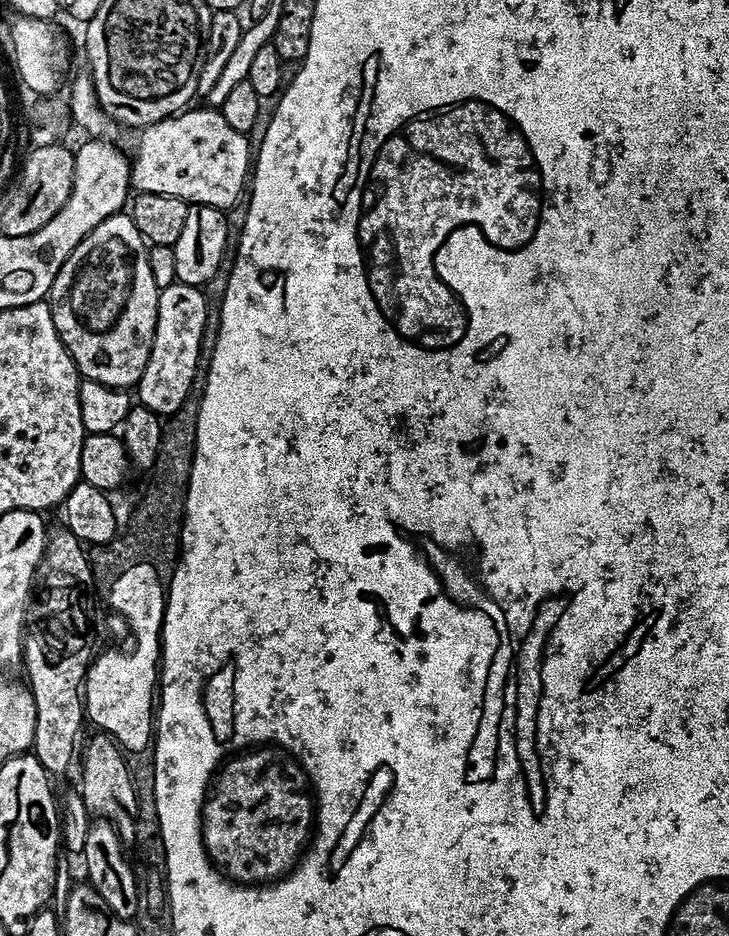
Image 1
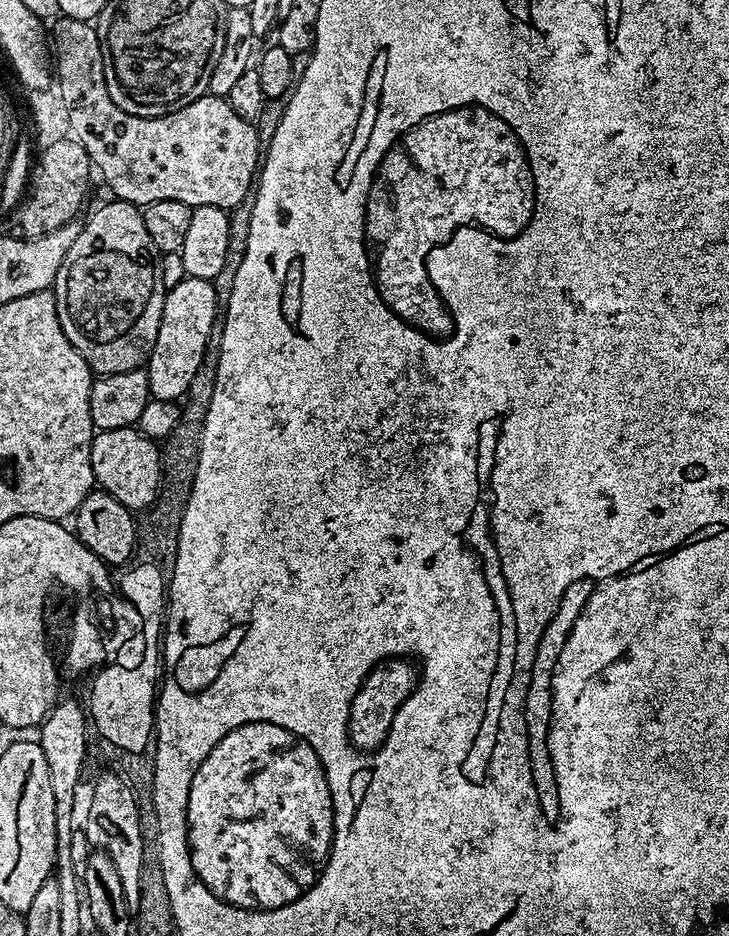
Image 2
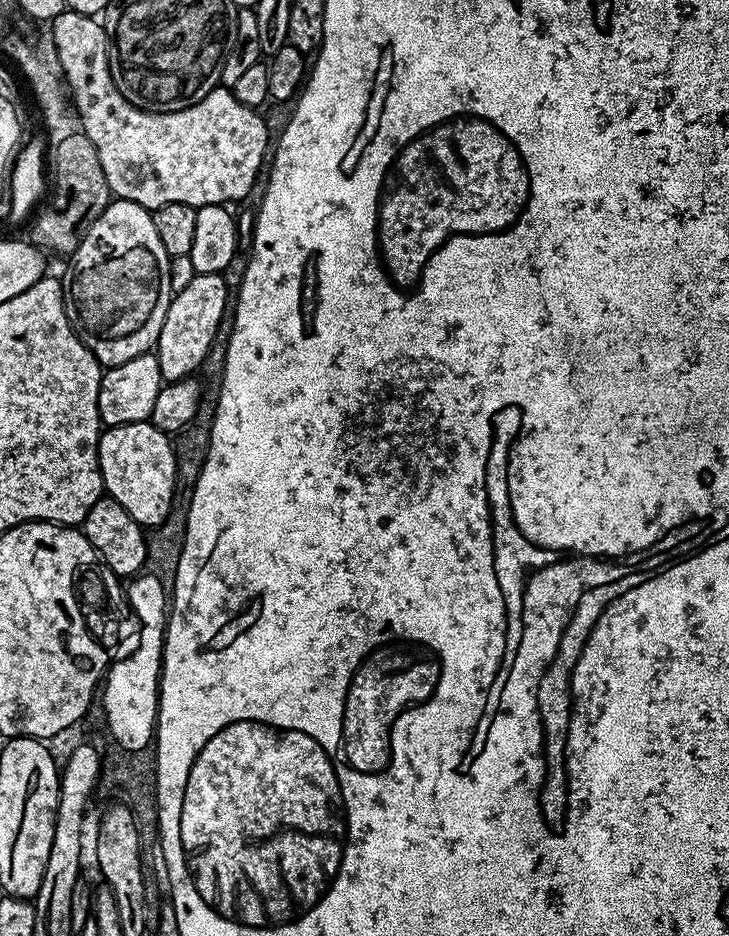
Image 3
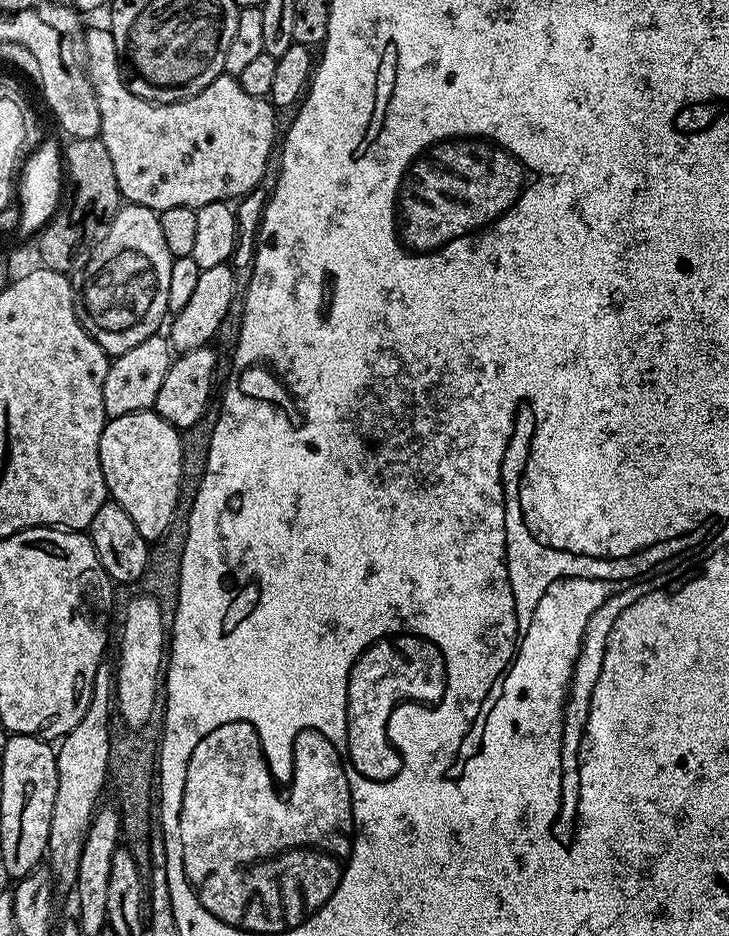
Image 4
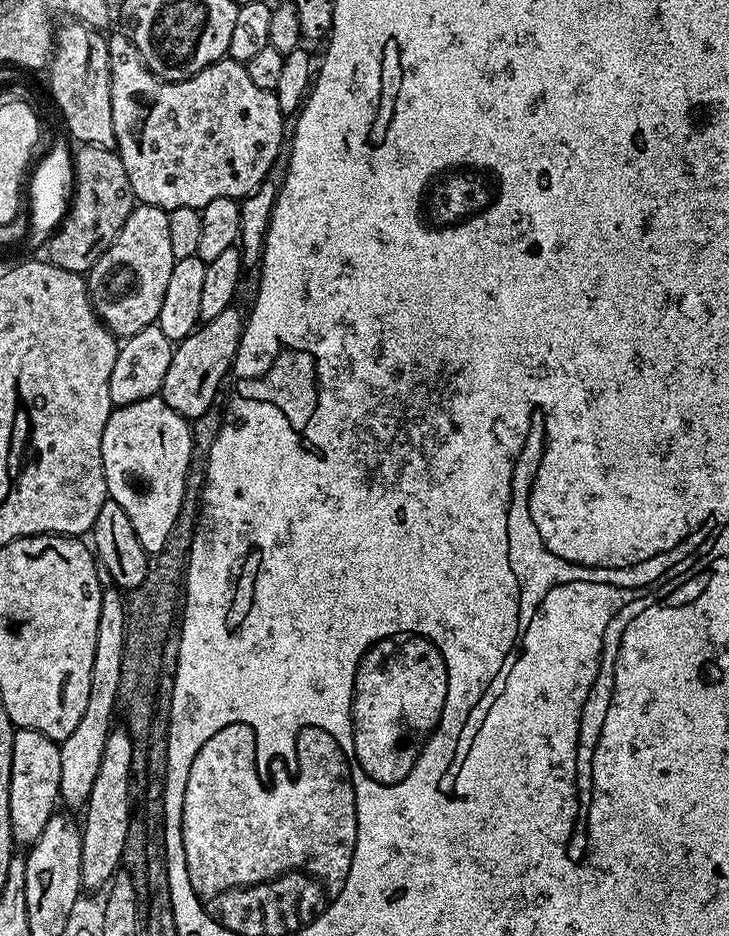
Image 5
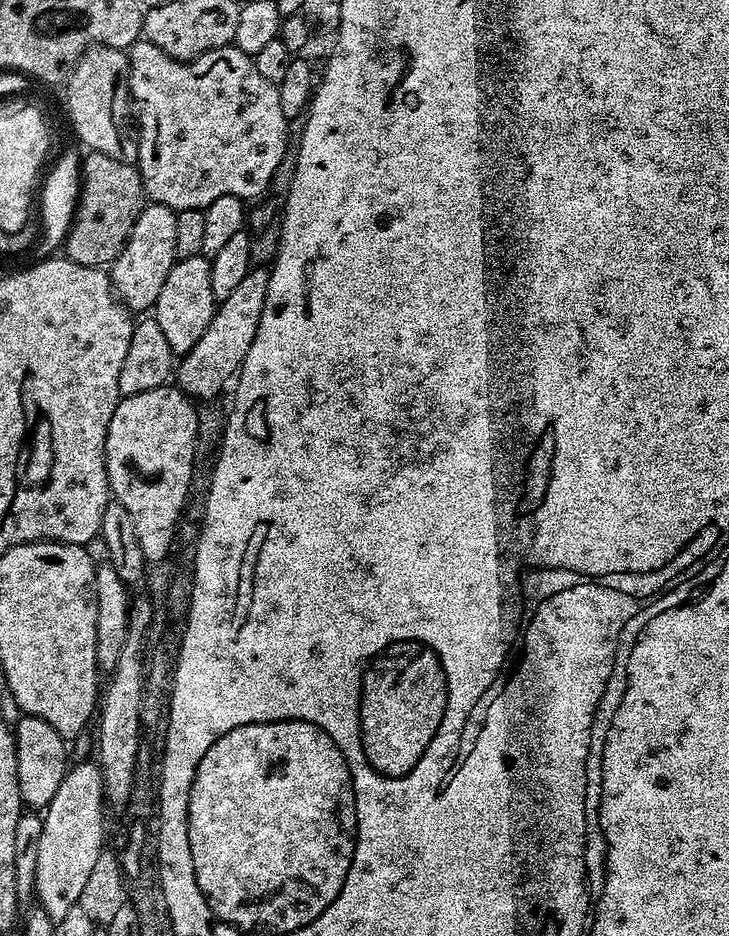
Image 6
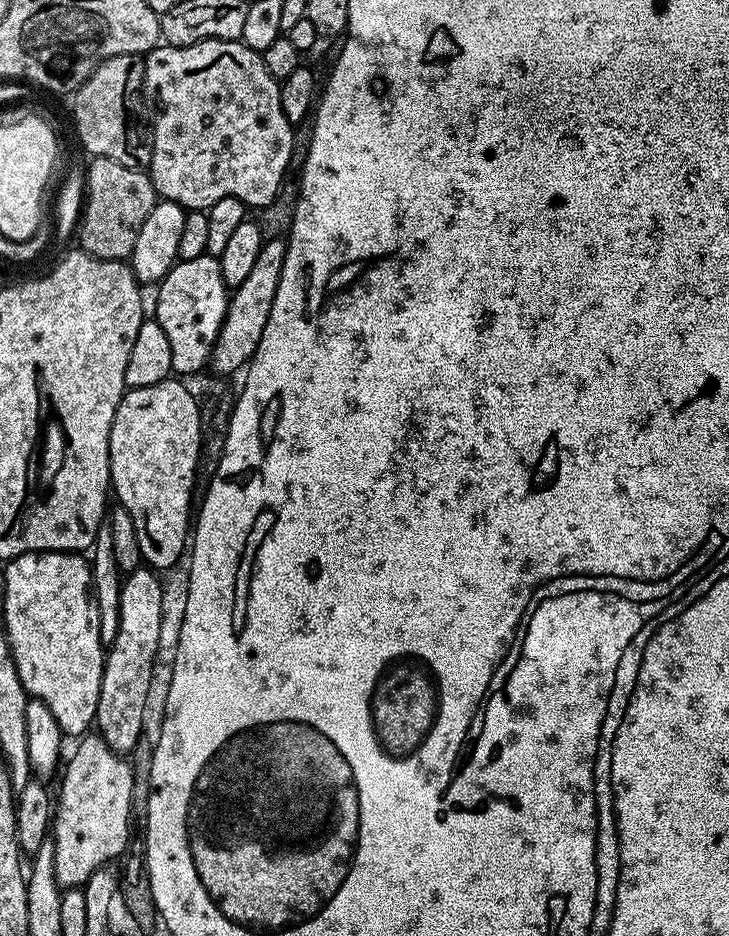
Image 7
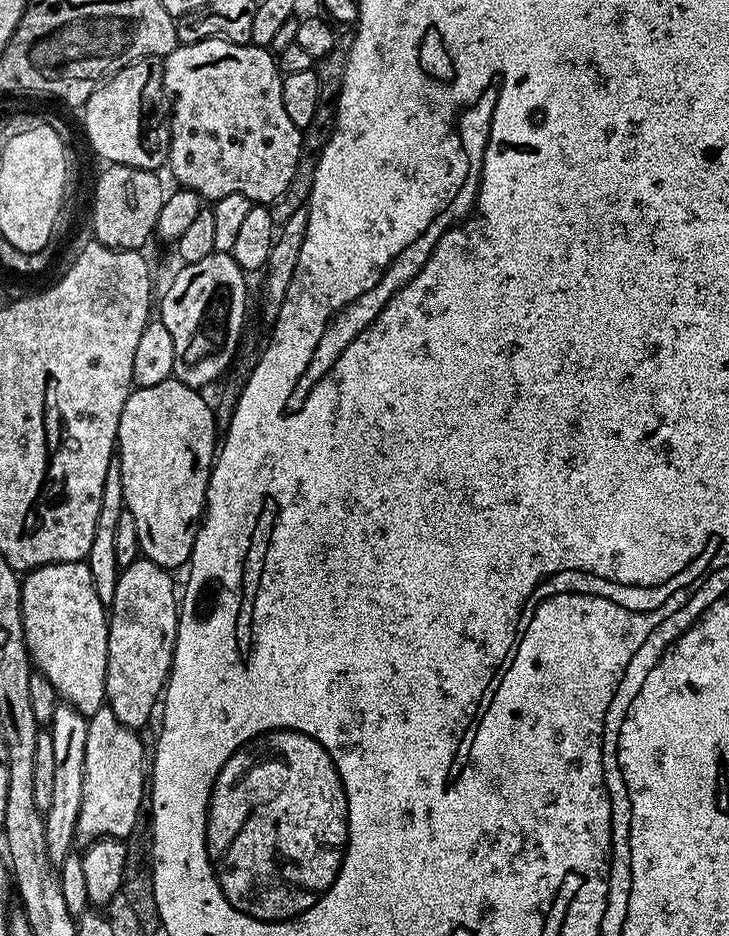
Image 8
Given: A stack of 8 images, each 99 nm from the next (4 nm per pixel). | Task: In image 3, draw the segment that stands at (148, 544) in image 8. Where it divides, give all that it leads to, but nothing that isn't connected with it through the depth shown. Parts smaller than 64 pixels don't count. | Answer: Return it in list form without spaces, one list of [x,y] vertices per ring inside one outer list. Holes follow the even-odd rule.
[[[149,421],[134,422],[133,424],[123,424],[117,428],[105,427],[100,434],[100,473],[104,479],[104,491],[111,499],[118,502],[118,506],[122,506],[122,510],[126,510],[126,514],[130,514],[130,518],[134,518],[134,522],[138,522],[140,527],[145,530],[151,530],[160,525],[166,518],[166,514],[170,514],[172,509],[172,496],[176,492],[176,449],[173,441],[170,439],[169,433],[158,430]]]

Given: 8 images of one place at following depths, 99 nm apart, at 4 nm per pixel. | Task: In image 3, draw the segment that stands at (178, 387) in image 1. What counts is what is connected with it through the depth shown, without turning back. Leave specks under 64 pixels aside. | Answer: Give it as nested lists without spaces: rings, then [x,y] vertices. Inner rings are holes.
[[[219,272],[199,273],[186,290],[173,295],[154,349],[165,382],[187,380],[199,373],[206,350],[210,350],[210,342],[214,342],[214,330],[218,330],[218,322],[222,322],[222,314],[229,308],[230,289]]]

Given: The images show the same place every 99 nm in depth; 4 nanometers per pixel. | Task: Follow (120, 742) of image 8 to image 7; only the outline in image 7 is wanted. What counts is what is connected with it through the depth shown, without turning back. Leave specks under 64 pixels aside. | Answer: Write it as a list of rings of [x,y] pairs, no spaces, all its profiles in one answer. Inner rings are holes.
[[[85,734],[79,737],[76,749],[72,752],[72,757],[67,757],[66,763],[62,768],[62,776],[64,772],[64,793],[58,796],[58,811],[54,816],[54,843],[56,845],[56,880],[60,883],[61,889],[81,887],[90,878],[90,874],[94,874],[100,868],[105,867],[108,860],[119,861],[128,851],[130,835],[128,827],[130,826],[130,810],[131,810],[131,794],[134,791],[134,778],[132,777],[131,763],[121,753],[110,750],[110,746],[99,736],[99,734]]]

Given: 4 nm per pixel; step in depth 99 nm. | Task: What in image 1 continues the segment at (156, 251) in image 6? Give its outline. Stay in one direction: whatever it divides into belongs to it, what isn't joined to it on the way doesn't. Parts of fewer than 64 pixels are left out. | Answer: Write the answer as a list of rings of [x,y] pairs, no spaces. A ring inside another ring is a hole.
[[[127,211],[116,212],[110,218],[106,218],[106,222],[98,222],[98,226],[94,226],[94,230],[90,234],[86,234],[86,238],[82,238],[82,242],[78,242],[78,246],[74,246],[74,254],[70,254],[70,258],[66,258],[62,270],[58,270],[50,293],[54,326],[83,379],[93,380],[106,388],[115,388],[117,390],[132,390],[139,385],[142,370],[146,370],[146,362],[150,358],[150,350],[154,342],[156,319],[158,318],[158,298],[161,290],[154,282],[154,270],[150,270],[148,250],[149,245],[146,243],[143,234],[138,230],[138,226],[134,226],[131,215]]]

